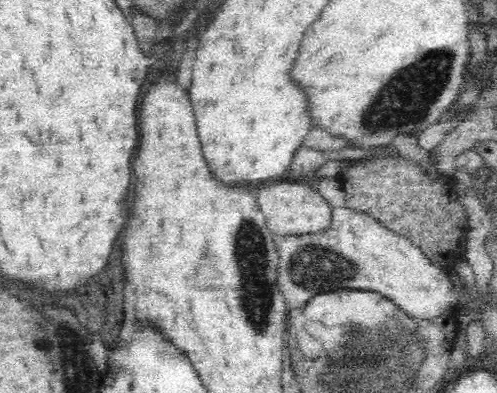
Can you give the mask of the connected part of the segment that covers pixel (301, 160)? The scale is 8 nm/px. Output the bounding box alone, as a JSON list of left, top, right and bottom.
[288,146,328,188]

